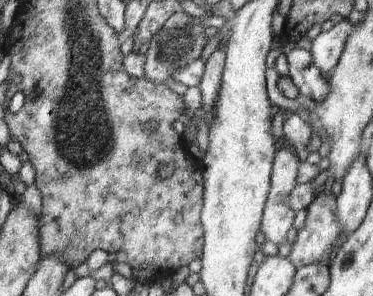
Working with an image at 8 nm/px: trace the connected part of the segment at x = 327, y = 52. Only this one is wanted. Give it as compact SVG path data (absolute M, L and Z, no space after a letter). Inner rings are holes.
M344 18L341 22L334 24L330 30L321 31L312 39L310 53L313 62L327 80L331 70L338 65L351 29L352 24Z

